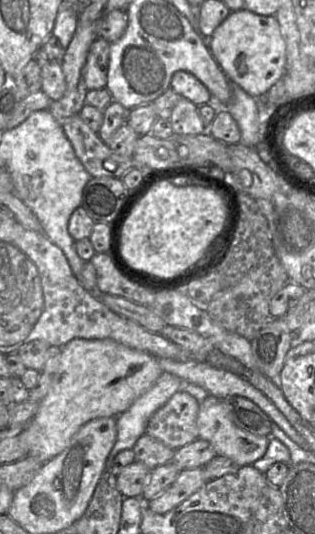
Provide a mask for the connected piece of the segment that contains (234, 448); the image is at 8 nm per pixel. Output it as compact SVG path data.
M210 394L199 403L197 429L198 438L208 441L216 455L231 459L239 467L252 465L260 459L265 454L270 439L270 437L255 435L236 426L230 419L230 413L224 399Z

